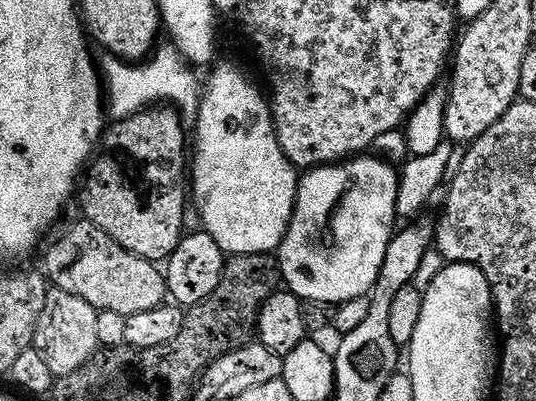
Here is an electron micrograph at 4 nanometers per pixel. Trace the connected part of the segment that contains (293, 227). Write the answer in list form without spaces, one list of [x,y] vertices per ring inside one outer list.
[[[357,154],[335,164],[309,168],[299,177],[292,217],[278,249],[278,267],[287,291],[299,296],[301,301],[335,306],[342,300],[365,295],[376,280],[382,254],[386,254],[388,239],[394,231],[392,223],[398,220],[395,202],[399,182],[396,168],[368,155],[372,154]]]

